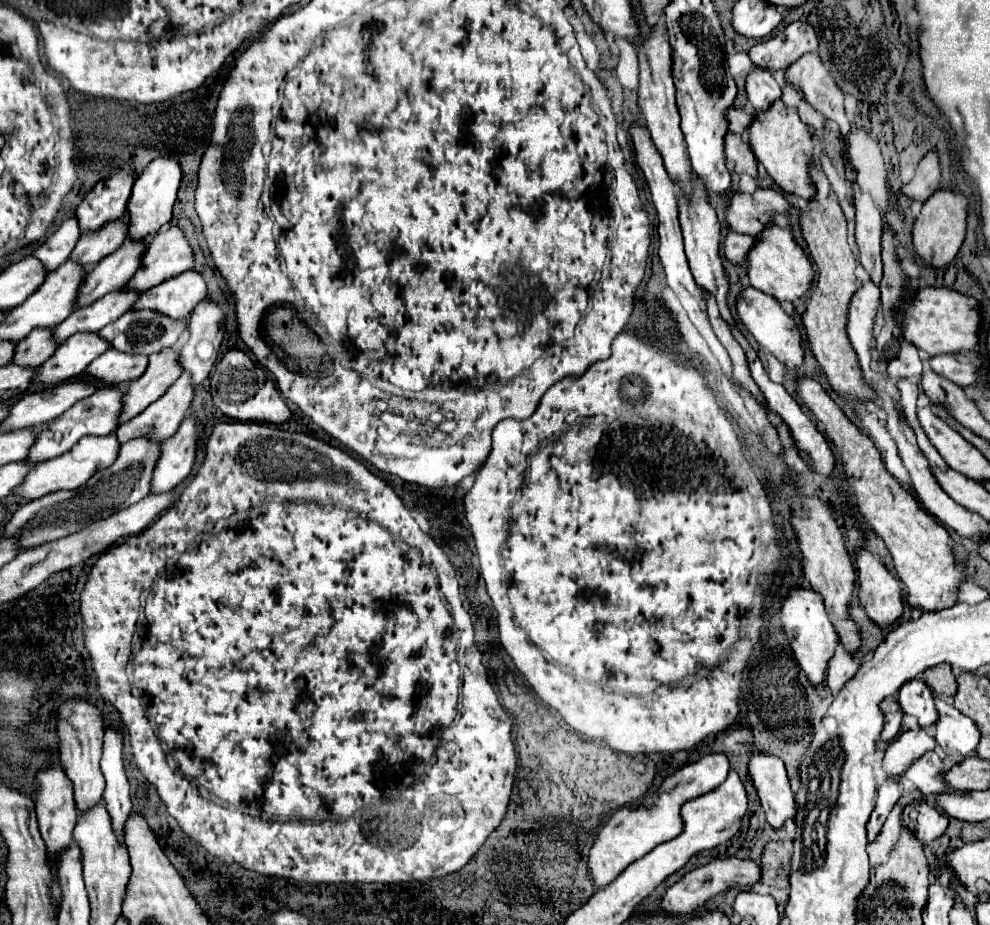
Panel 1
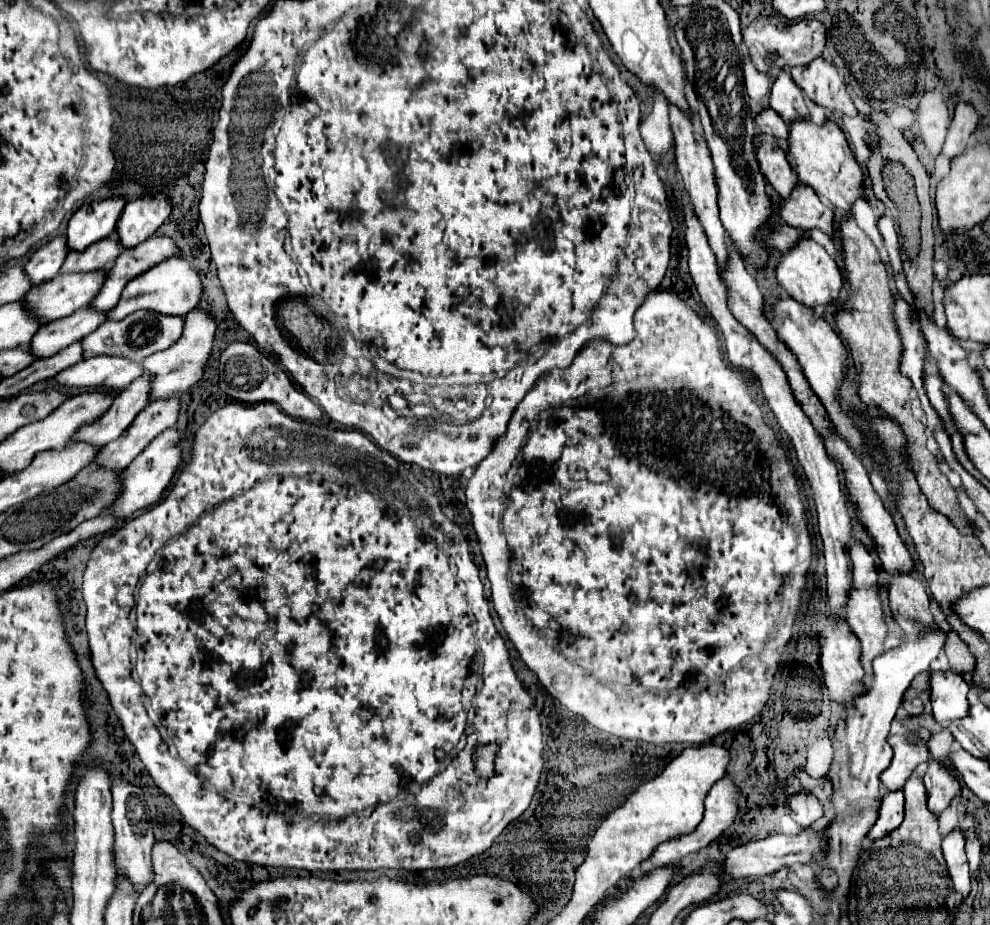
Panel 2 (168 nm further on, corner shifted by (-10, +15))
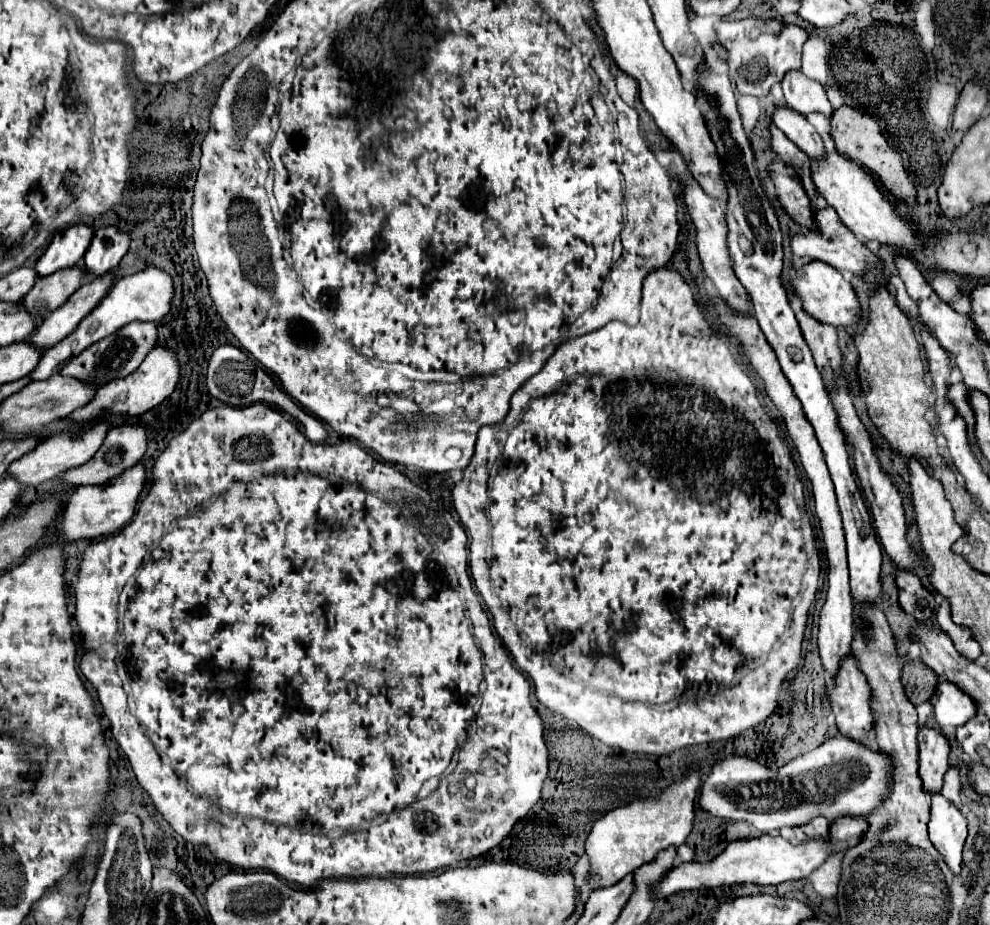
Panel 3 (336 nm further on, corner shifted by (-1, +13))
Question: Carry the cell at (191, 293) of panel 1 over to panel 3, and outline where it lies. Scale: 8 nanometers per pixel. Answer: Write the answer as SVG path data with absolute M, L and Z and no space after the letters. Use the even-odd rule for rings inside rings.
M147 267L139 273L133 273L133 275L127 275L127 277L121 277L111 289L109 293L101 299L99 307L95 307L79 325L77 329L67 337L63 339L61 343L49 347L37 367L29 373L31 381L43 381L43 379L49 379L51 375L59 373L71 357L79 355L83 349L87 349L89 345L113 335L117 329L125 327L127 323L131 321L159 321L161 317L165 317L169 313L169 305L171 305L171 299L173 299L173 279L169 275L165 275L165 271L161 269L155 269L155 267Z

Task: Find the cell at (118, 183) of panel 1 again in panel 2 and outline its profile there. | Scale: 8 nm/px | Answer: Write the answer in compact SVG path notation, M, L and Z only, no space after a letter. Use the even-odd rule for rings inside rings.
M102 199L82 205L68 221L68 245L70 249L86 249L88 245L112 235L116 221L120 219L120 209L124 209L126 199Z

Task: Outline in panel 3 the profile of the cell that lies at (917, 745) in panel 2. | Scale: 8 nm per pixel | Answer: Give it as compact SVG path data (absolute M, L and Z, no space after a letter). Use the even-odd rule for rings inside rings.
M847 737L827 739L821 747L775 771L745 755L717 759L701 783L699 807L709 815L747 821L761 833L771 833L783 827L801 827L821 815L831 821L845 815L867 815L879 805L883 795L887 795L889 779L891 761L887 755L879 755Z

